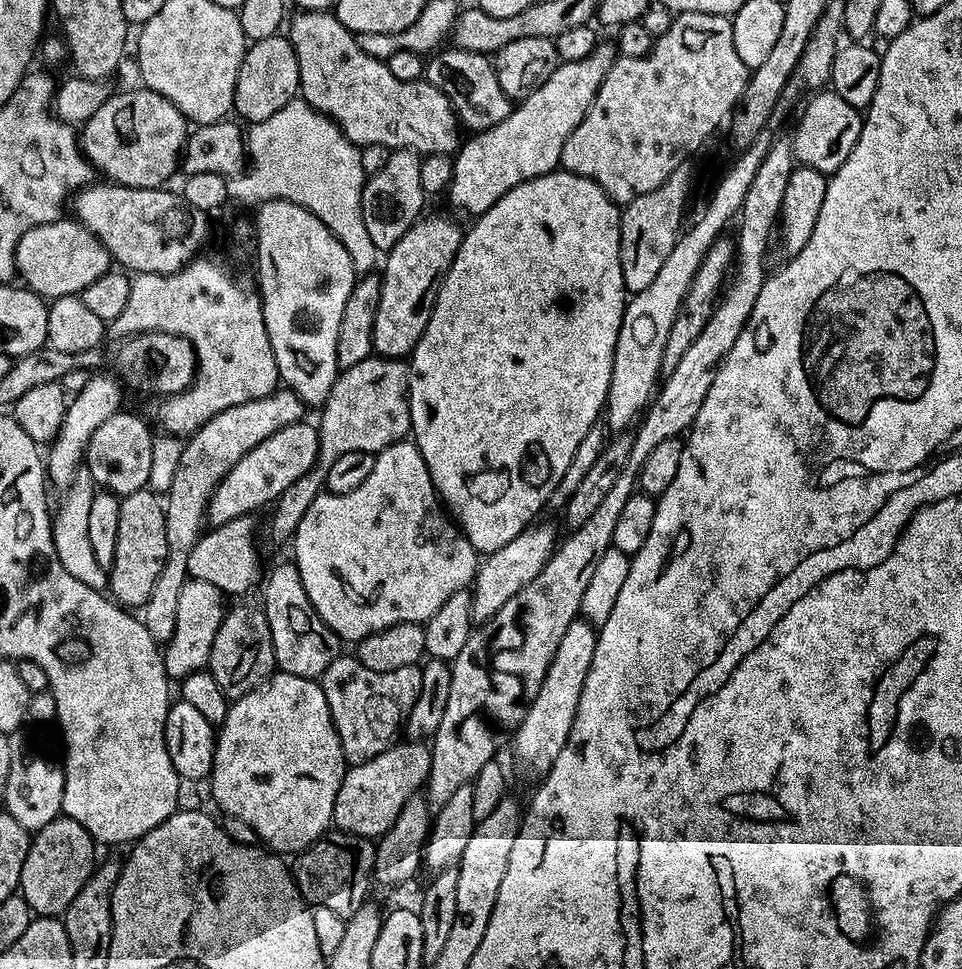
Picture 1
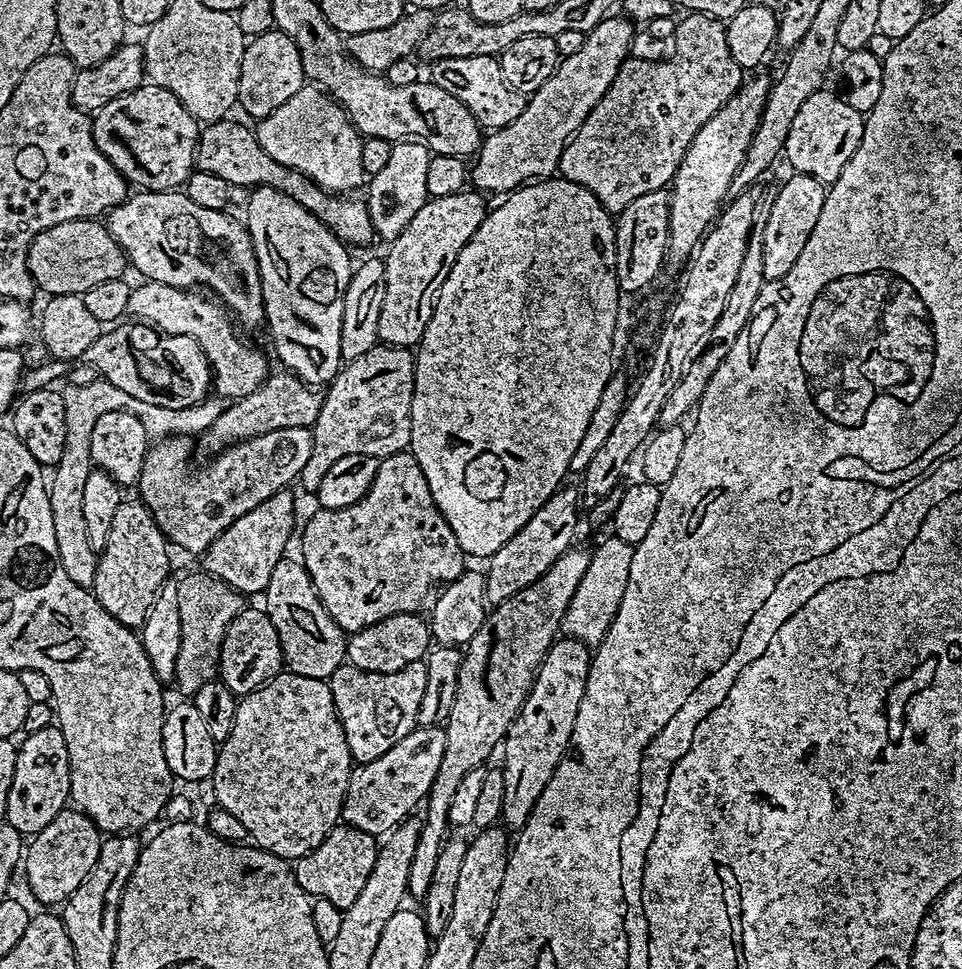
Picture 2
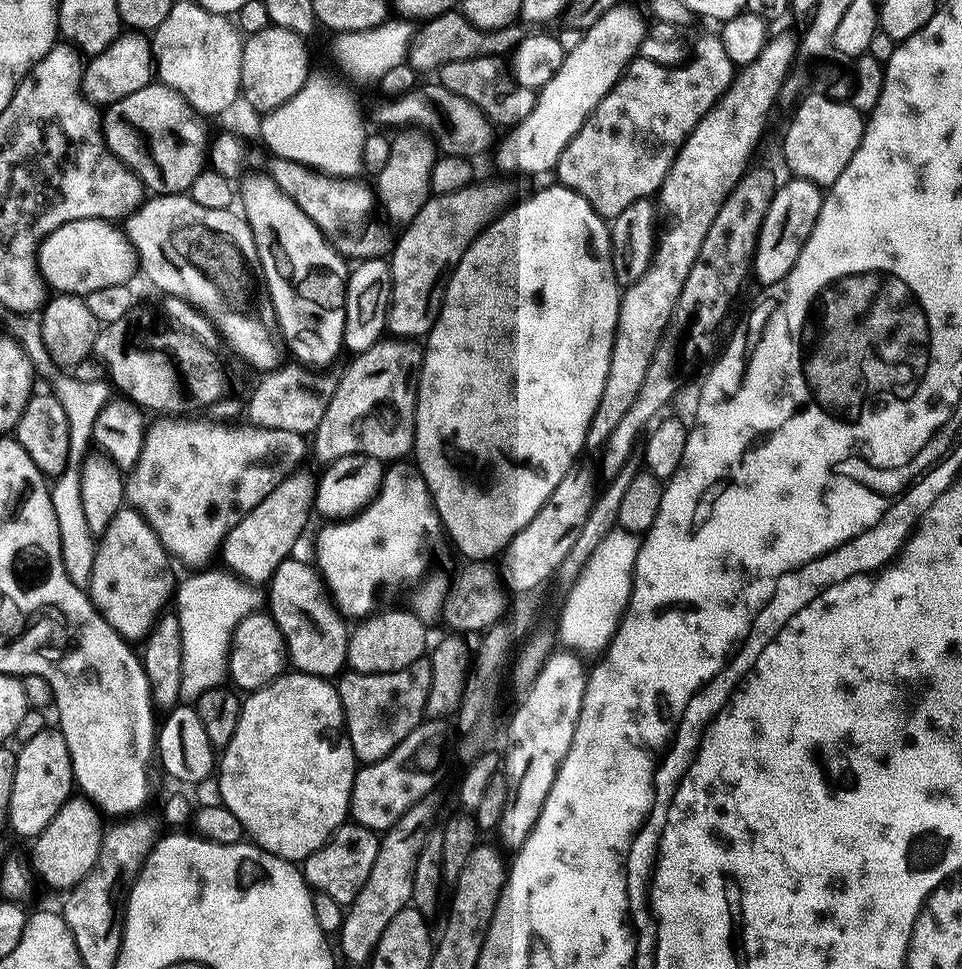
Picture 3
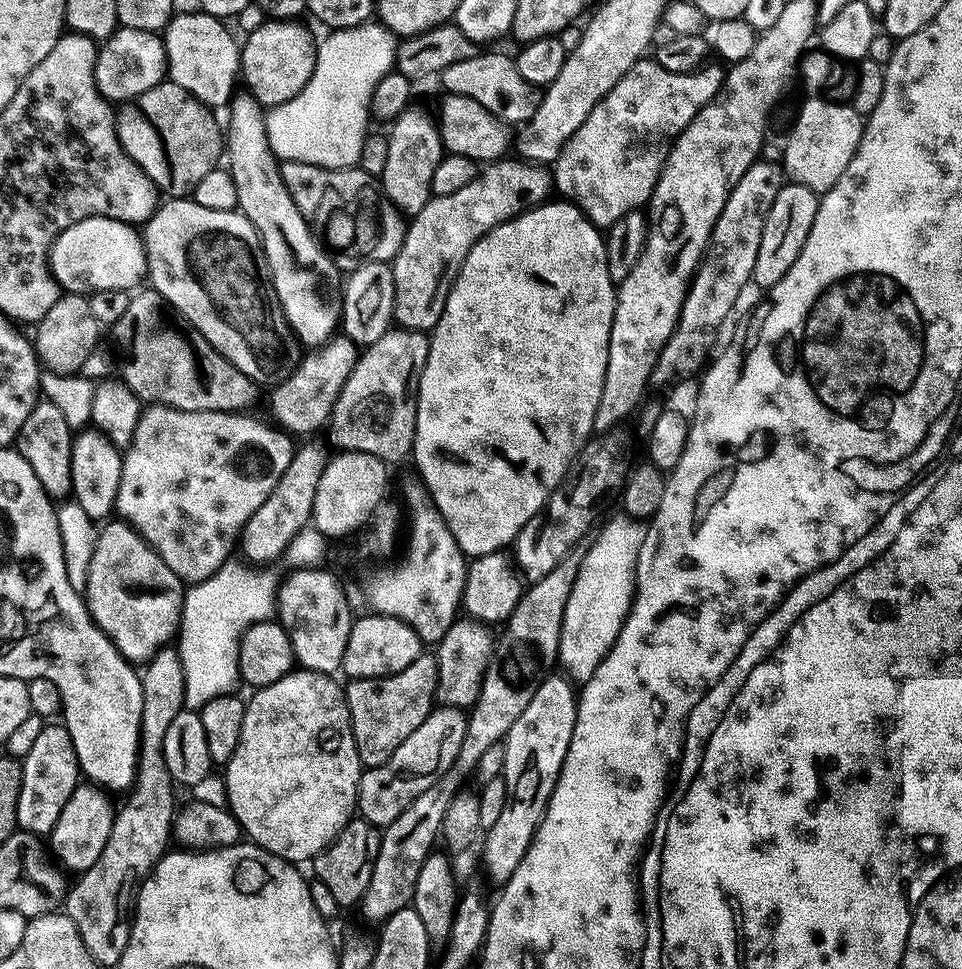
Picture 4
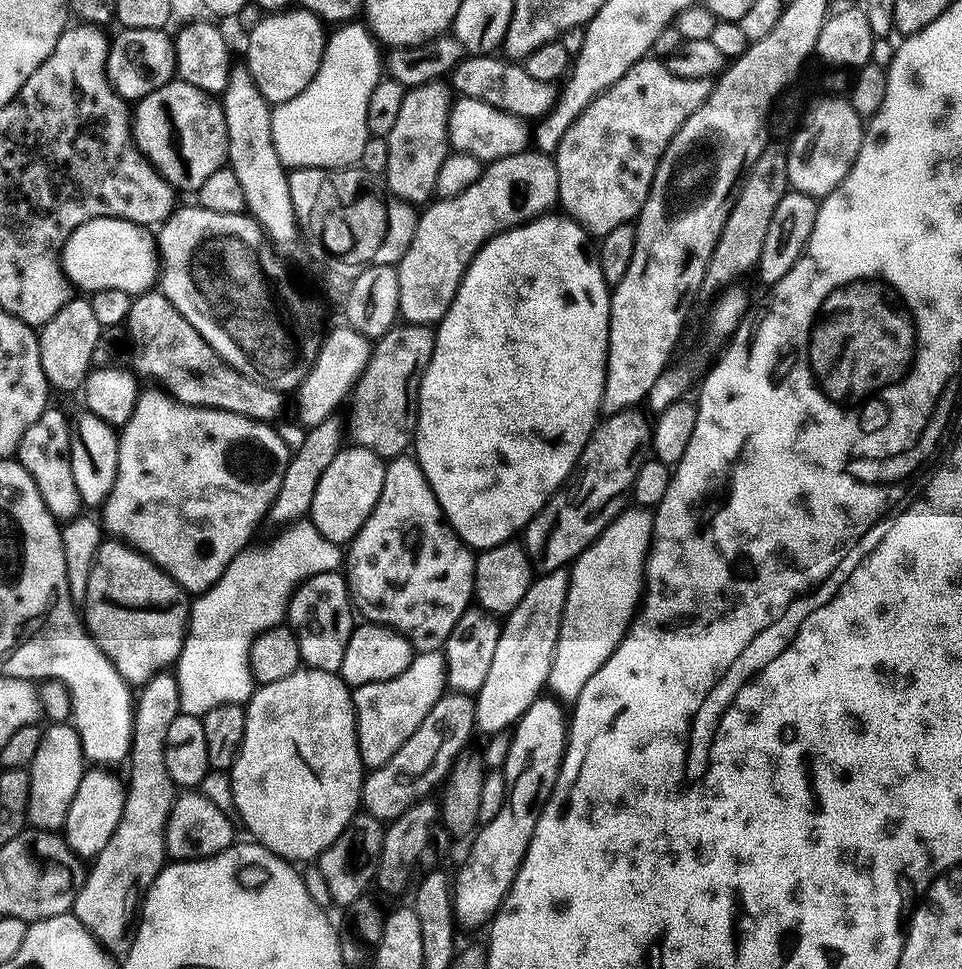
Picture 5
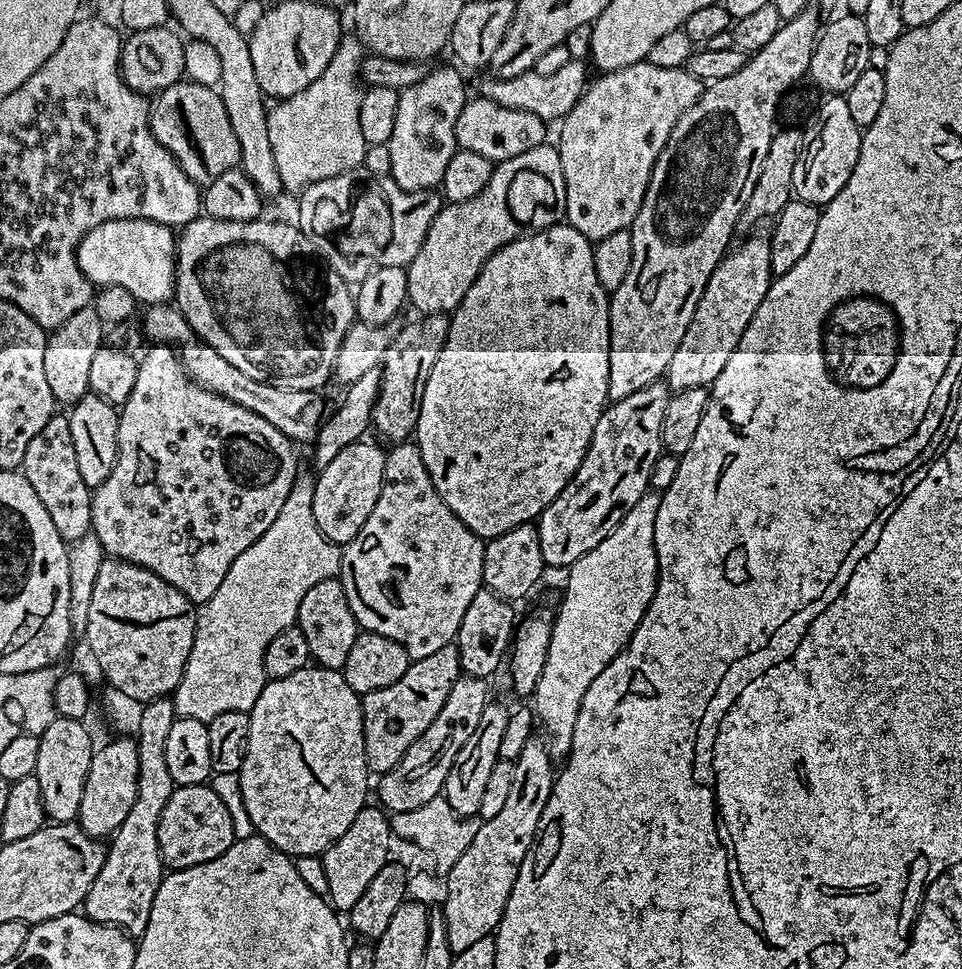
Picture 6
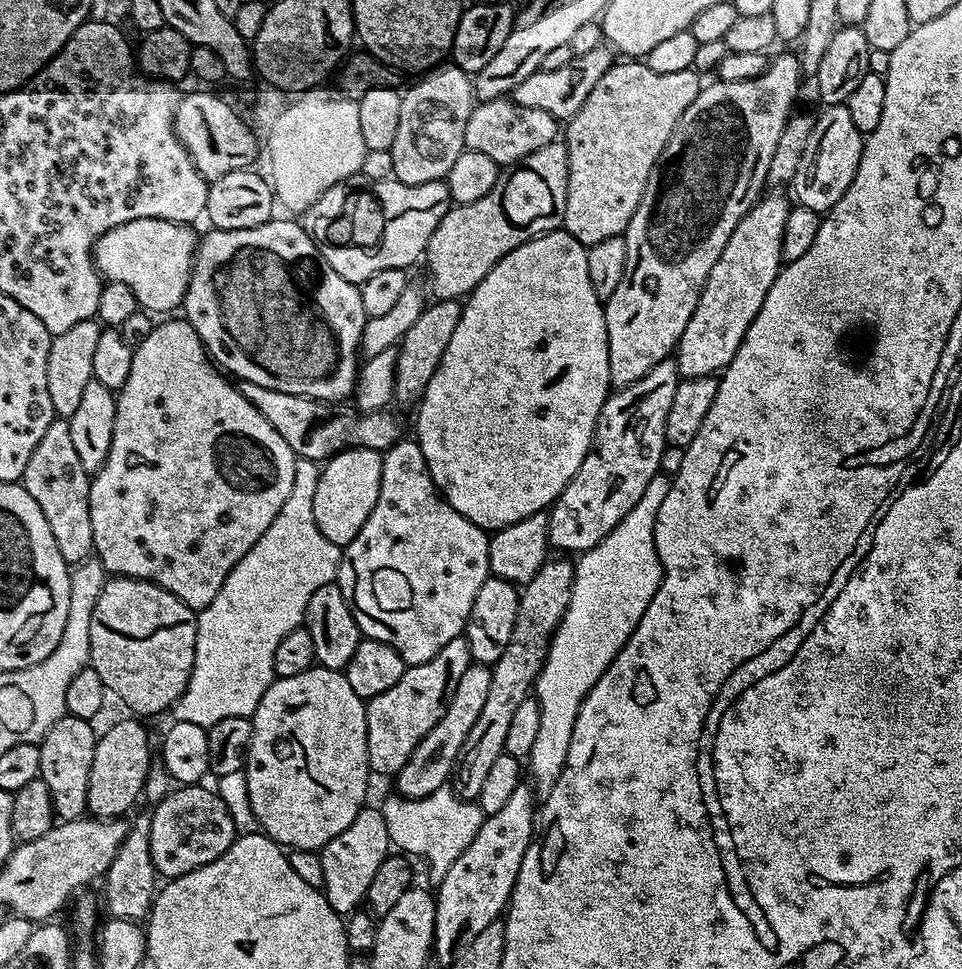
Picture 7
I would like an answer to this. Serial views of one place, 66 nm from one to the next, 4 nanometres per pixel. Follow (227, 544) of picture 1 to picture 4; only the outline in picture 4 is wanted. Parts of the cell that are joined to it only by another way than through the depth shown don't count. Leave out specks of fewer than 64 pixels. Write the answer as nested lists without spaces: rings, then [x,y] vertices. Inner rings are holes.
[[[316,438],[307,442],[293,451],[290,458],[290,466],[278,478],[278,486],[270,490],[270,498],[262,502],[252,515],[242,535],[238,540],[239,551],[244,551],[243,559],[256,564],[272,562],[272,560],[287,551],[287,546],[293,537],[309,527],[312,511],[314,510],[314,494],[318,494],[318,482],[322,482],[322,474],[326,470],[330,459],[329,445],[319,444]],[[312,440],[312,441],[311,441]],[[328,447],[328,448],[327,448]]]

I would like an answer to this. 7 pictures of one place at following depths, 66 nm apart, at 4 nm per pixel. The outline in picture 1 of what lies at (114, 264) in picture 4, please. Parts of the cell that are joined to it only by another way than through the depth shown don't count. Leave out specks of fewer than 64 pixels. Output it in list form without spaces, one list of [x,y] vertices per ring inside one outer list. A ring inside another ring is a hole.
[[[61,218],[52,224],[34,226],[22,234],[16,251],[16,271],[19,279],[33,292],[45,298],[75,296],[90,282],[102,278],[113,267],[114,261],[108,255],[108,247],[72,218]]]

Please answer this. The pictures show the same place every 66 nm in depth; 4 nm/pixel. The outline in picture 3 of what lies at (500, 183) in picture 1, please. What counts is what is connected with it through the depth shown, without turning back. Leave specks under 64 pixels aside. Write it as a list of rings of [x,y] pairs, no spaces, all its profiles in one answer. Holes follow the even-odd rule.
[[[624,2],[606,10],[594,26],[583,29],[578,46],[566,53],[558,74],[536,92],[536,105],[522,122],[511,125],[504,141],[495,149],[496,164],[504,170],[514,172],[548,172],[555,169],[562,150],[582,130],[588,116],[596,109],[598,102],[625,75],[629,64],[637,59],[640,44],[646,38],[646,23],[636,8]]]

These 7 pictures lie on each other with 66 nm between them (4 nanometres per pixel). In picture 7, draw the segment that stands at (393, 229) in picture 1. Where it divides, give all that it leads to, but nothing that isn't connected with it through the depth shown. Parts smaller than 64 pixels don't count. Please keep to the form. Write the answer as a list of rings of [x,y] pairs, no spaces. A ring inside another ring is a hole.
[[[451,62],[423,73],[407,93],[401,95],[402,118],[398,118],[398,134],[391,148],[395,179],[404,184],[421,184],[444,180],[458,154],[465,152],[466,122],[474,107],[474,80]]]

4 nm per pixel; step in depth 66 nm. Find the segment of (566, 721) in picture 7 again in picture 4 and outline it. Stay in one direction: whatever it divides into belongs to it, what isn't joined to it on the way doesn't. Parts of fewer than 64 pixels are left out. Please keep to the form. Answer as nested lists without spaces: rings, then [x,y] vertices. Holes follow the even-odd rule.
[[[627,514],[619,515],[606,521],[604,529],[602,524],[595,533],[596,541],[589,546],[588,553],[585,551],[581,555],[580,569],[574,578],[574,590],[570,590],[570,598],[566,602],[558,660],[561,665],[564,663],[565,670],[569,672],[567,675],[576,682],[590,679],[605,654],[612,650],[612,644],[620,636],[624,620],[632,608],[632,598],[636,595],[636,563],[648,530],[643,519]]]

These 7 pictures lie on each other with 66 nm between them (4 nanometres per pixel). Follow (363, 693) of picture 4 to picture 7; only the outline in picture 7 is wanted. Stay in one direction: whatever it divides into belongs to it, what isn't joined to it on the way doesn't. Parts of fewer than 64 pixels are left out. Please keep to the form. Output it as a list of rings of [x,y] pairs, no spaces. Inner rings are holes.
[[[467,635],[450,638],[450,642],[446,642],[446,646],[442,646],[442,650],[438,650],[438,654],[430,658],[430,662],[405,667],[402,678],[398,678],[398,682],[390,686],[386,694],[378,694],[374,699],[367,701],[368,766],[373,773],[381,772],[382,775],[392,778],[402,770],[402,766],[406,766],[410,754],[414,754],[414,746],[418,746],[418,742],[422,742],[422,738],[426,738],[426,734],[434,730],[442,714],[446,714],[446,706],[450,706],[450,698],[454,698],[454,690],[458,690],[458,681],[473,663]]]

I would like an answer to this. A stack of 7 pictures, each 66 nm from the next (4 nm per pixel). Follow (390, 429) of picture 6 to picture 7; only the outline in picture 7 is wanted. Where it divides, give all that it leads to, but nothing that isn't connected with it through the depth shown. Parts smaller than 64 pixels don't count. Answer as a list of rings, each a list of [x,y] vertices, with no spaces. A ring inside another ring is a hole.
[[[436,300],[429,303],[422,310],[422,314],[418,314],[418,322],[414,322],[410,330],[406,330],[406,334],[400,339],[396,354],[397,401],[401,400],[402,403],[412,406],[419,405],[430,378],[434,378],[434,370],[438,370],[442,354],[446,354],[446,346],[450,346],[450,338],[458,327],[461,307],[460,300]]]

